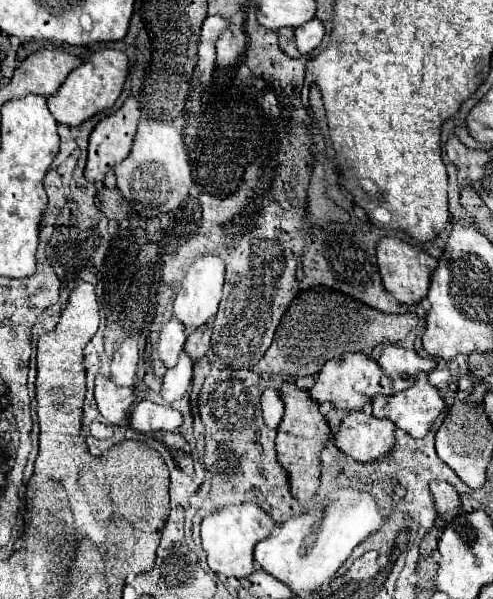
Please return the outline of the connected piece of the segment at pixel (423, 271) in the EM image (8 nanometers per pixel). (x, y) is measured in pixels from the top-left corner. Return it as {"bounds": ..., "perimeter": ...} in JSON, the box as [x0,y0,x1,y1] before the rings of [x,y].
{"bounds":[377,237,437,305],"perimeter":[[[383,237],[377,245],[377,265],[379,265],[379,273],[383,277],[385,289],[397,301],[401,301],[405,305],[415,305],[427,295],[427,289],[431,283],[431,273],[437,267],[437,259],[433,259],[419,247],[409,245],[397,237]]]}

